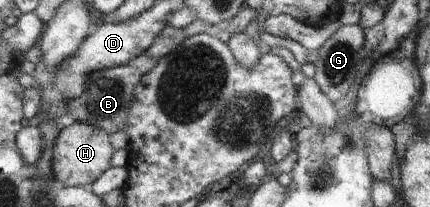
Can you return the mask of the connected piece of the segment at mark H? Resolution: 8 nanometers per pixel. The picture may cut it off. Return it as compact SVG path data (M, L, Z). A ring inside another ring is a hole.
M75 121L63 127L61 134L57 136L52 152L53 176L56 181L66 187L82 187L85 184L93 184L111 168L111 158L115 151L109 142L109 132L85 122Z

